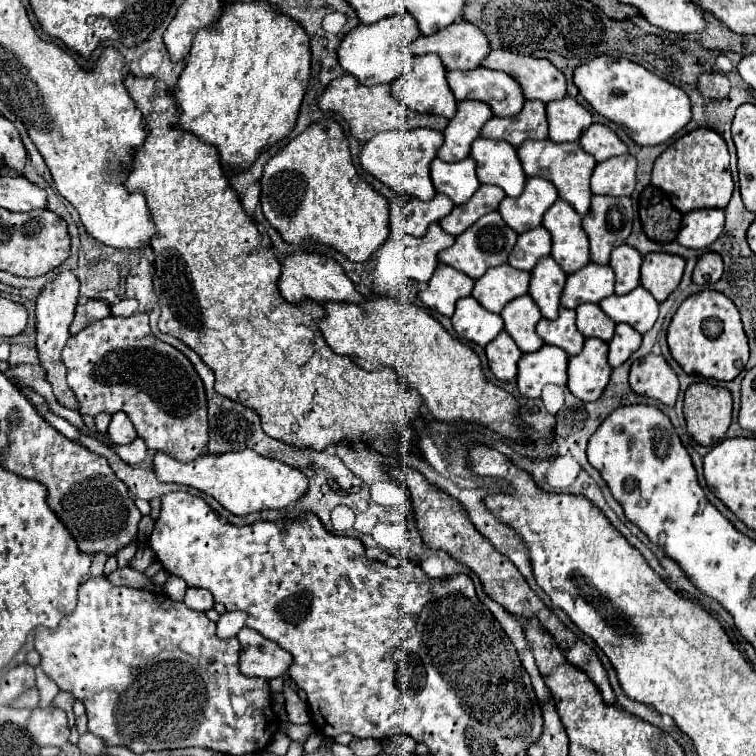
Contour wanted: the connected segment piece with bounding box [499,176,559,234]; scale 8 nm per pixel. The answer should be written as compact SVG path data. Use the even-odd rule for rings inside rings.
M539 176L527 178L525 190L517 198L505 196L499 204L499 214L515 232L527 232L531 228L541 226L545 210L557 200L555 186L549 180L541 180Z

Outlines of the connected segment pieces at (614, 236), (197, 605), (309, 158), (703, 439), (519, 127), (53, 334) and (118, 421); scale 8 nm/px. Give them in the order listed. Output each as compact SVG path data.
M591 196L591 212L583 216L583 230L591 242L591 260L609 264L609 254L631 234L633 208L627 196Z
M187 588L187 594L185 594L185 600L183 600L183 602L185 602L189 608L201 610L201 612L213 608L213 604L215 604L211 592L207 592L207 590L203 590L203 588Z
M323 120L293 138L277 156L269 158L261 178L261 208L267 222L287 244L321 244L341 252L351 262L365 262L389 236L387 200L363 182L351 162L349 144L337 122Z
M707 380L693 382L685 392L685 420L689 434L701 446L717 444L731 424L731 392Z
M527 100L519 116L515 118L499 118L493 116L489 124L481 128L483 138L495 138L505 140L511 146L519 146L525 140L543 140L547 138L547 116L545 116L545 104L539 100Z
M63 270L51 284L43 288L43 292L37 298L37 352L39 352L41 368L45 370L45 378L51 384L57 402L71 410L79 408L79 404L75 404L77 400L67 386L67 380L65 380L67 370L65 370L65 364L61 362L61 350L69 340L69 326L73 322L77 298L79 298L79 280L73 270Z
M117 412L111 416L111 424L107 428L107 434L115 444L121 444L121 446L129 444L137 438L137 432L135 432L131 420L123 412Z

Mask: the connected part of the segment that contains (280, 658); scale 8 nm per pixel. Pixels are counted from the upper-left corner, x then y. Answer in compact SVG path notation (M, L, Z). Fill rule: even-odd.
M243 628L237 638L241 642L239 664L245 676L257 676L265 680L283 676L289 682L287 666L291 664L291 656L281 646L251 628Z

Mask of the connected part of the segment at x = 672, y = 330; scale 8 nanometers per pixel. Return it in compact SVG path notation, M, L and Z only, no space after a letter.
M703 290L683 300L671 318L667 342L673 358L687 374L715 380L733 380L749 360L747 336L735 304L715 290Z

